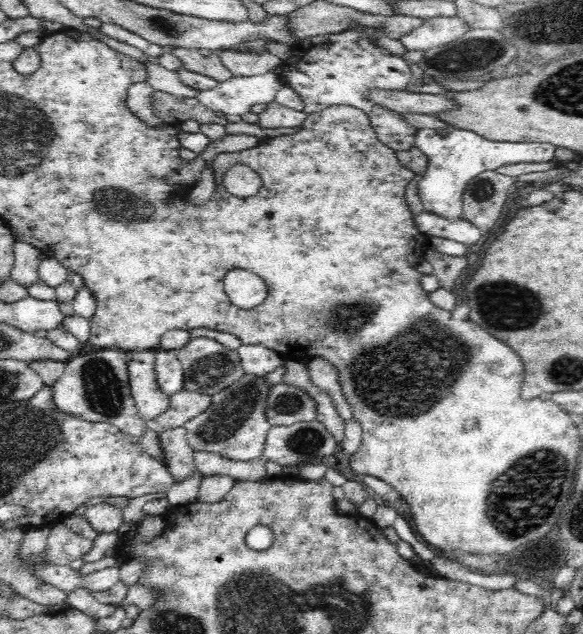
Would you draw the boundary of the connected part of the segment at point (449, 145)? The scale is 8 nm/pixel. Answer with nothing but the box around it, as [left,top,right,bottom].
[415,127,557,219]

